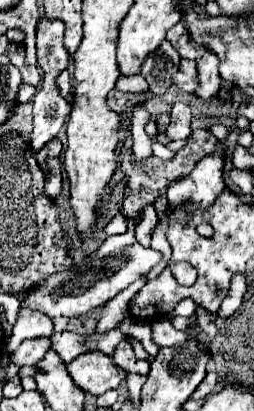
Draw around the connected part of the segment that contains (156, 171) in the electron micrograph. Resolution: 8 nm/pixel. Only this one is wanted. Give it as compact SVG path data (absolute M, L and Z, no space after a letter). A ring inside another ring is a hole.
M196 130L190 138L188 138L190 144L186 144L186 148L182 148L170 162L162 162L154 156L142 160L142 162L132 162L132 138L128 136L126 140L126 146L122 150L122 164L120 168L126 172L128 176L128 188L126 188L126 196L124 196L124 202L122 202L122 214L128 218L140 218L142 216L142 208L146 204L154 204L154 200L158 196L162 196L166 192L166 186L168 182L176 182L180 178L184 178L190 170L194 170L194 166L200 162L200 158L212 154L216 150L216 136L212 136L208 130Z

